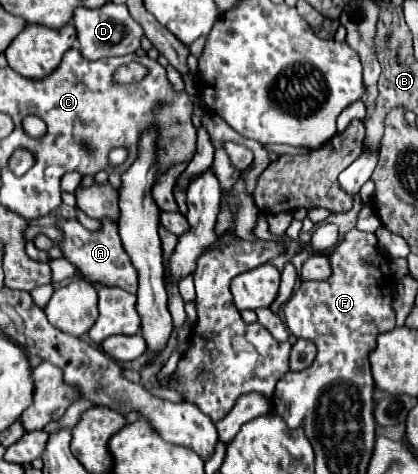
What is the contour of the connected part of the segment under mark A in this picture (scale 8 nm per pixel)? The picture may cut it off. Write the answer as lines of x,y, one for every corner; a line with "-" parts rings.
75,218
71,220
61,220
59,230
63,232
63,238
59,242
59,248
63,252
63,258
69,260
73,266
77,266
87,280
99,282
99,284
109,284
109,286
119,286
131,294
137,292
137,270
133,268
131,260
127,258
127,252
123,250
123,244
117,234
117,224
111,220
101,220
103,226
97,232
91,232
83,228

